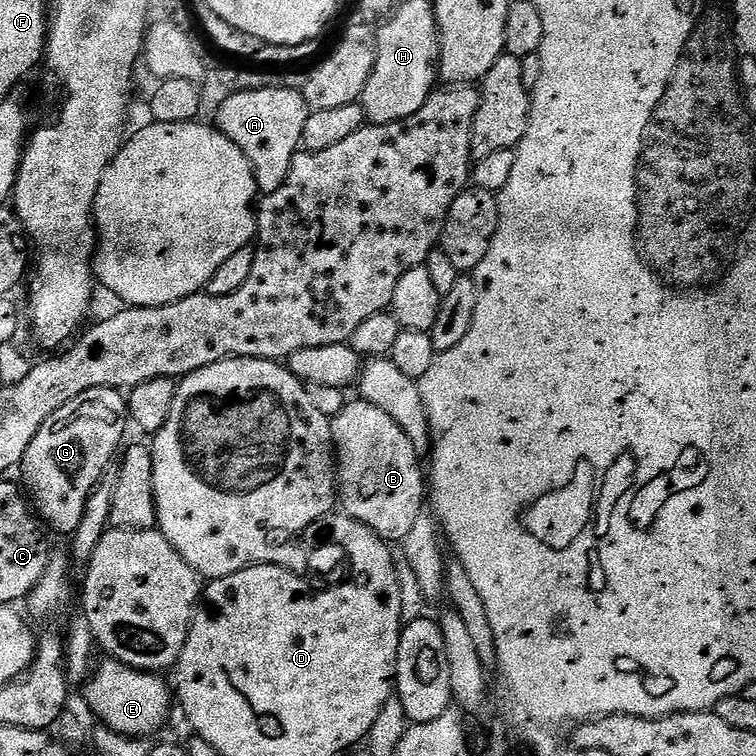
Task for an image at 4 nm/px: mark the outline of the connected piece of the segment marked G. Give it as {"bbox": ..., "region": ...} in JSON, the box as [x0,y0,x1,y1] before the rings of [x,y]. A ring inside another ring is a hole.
{"bbox":[18,387,128,536],"region":[[[94,387],[56,410],[42,424],[18,465],[23,489],[39,519],[65,536],[76,532],[88,496],[101,483],[128,429],[127,399],[117,388]],[[96,405],[102,406],[102,413]]]}

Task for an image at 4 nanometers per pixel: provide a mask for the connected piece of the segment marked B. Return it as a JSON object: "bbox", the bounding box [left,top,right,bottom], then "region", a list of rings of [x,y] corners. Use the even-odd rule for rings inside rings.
{"bbox":[331,398,426,542],"region":[[[356,398],[345,403],[338,415],[331,417],[332,446],[338,485],[338,504],[343,515],[362,522],[374,534],[389,542],[403,542],[410,533],[417,531],[420,511],[426,508],[426,472],[418,461],[418,453],[412,449],[406,434],[378,406]]]}

